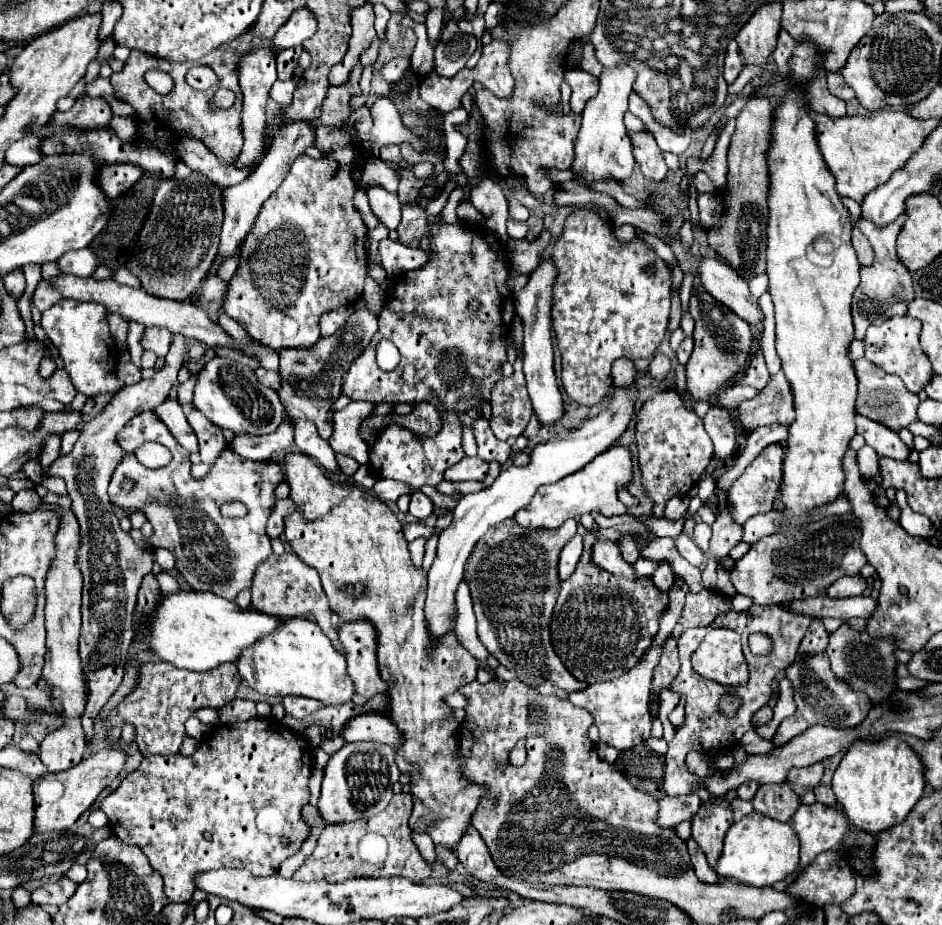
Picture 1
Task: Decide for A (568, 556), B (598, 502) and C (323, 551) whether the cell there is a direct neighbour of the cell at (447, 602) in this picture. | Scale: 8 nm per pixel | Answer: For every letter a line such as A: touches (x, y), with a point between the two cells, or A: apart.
A: apart
B: touches (562, 479)
C: touches (425, 614)

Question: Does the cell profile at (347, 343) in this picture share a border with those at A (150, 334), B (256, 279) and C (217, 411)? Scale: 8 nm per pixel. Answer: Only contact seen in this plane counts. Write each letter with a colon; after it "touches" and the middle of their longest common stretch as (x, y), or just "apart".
A: apart
B: touches (300, 348)
C: touches (280, 401)

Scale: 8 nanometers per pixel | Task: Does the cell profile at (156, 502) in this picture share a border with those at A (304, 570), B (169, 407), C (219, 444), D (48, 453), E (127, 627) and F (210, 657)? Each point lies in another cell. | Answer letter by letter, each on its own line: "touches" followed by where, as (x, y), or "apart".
A: touches (257, 568)
B: touches (171, 432)
C: touches (218, 456)
D: apart
E: touches (123, 427)
F: touches (213, 593)

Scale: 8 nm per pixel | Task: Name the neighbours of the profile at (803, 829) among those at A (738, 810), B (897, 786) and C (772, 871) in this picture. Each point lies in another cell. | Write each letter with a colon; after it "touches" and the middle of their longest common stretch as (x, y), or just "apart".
A: apart
B: touches (845, 814)
C: touches (798, 842)

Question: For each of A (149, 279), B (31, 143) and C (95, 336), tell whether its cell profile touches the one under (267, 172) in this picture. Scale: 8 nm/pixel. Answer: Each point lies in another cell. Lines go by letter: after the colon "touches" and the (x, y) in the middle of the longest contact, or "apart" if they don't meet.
A: touches (222, 221)
B: apart
C: apart

